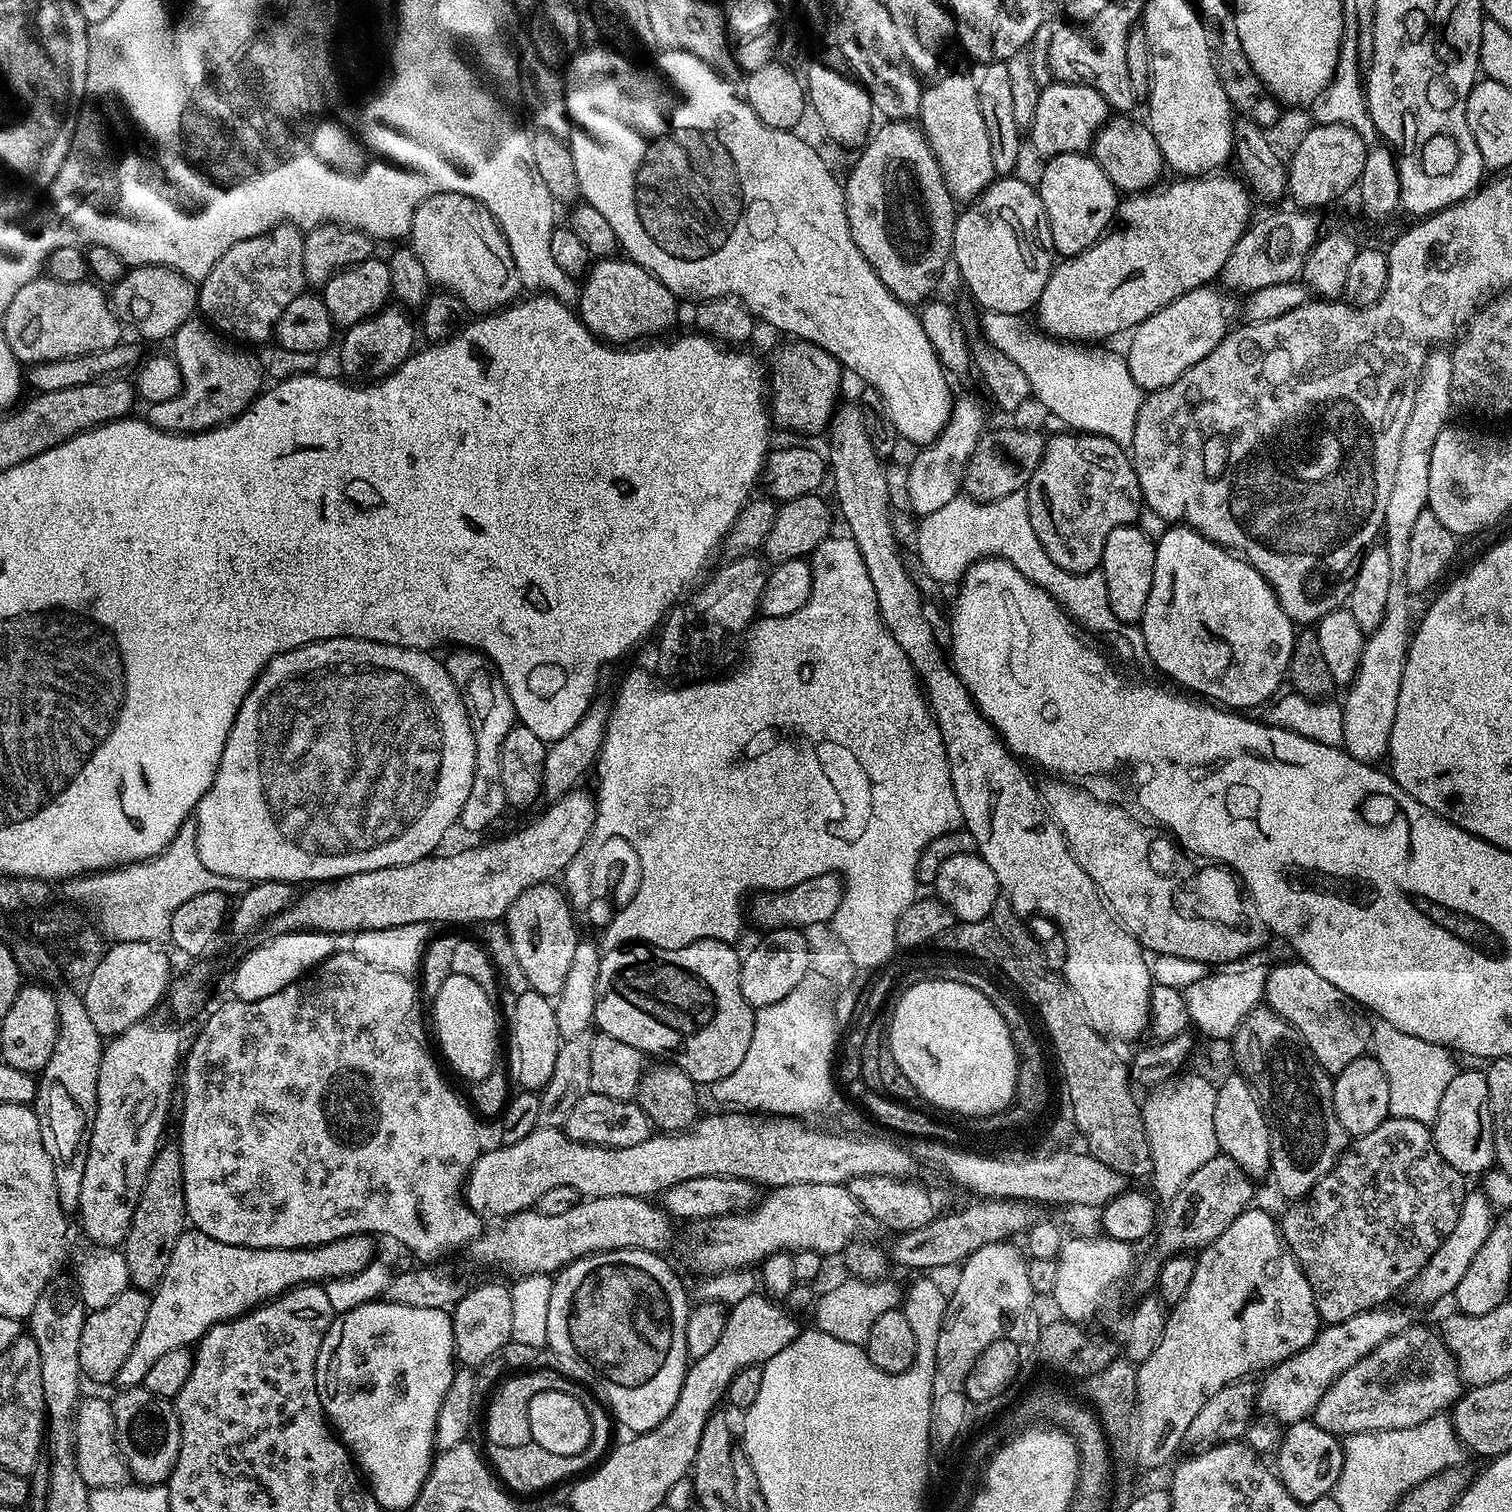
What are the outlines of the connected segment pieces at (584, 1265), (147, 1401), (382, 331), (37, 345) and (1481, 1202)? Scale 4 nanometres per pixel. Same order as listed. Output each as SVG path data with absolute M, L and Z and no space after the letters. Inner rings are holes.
M633 1248L593 1252L555 1273L550 1290L547 1347L565 1356L600 1391L601 1398L612 1407L611 1415L617 1421L620 1419L632 1434L648 1432L674 1410L690 1365L686 1350L688 1292L664 1258Z
M141 1386L139 1388L125 1388L117 1391L116 1398L111 1401L113 1410L113 1434L116 1448L125 1462L127 1475L141 1486L150 1484L164 1484L172 1475L178 1450L180 1449L180 1423L173 1401L163 1396L155 1396L153 1392Z
M385 306L370 318L343 329L340 368L345 373L341 373L356 382L375 382L384 380L394 370L398 370L398 366L402 366L402 362L406 362L417 347L418 328L415 323L412 325L407 315L411 316L403 307Z
M51 278L30 282L30 286L18 290L2 320L6 342L10 342L10 350L14 350L16 359L24 366L90 355L114 347L122 340L122 325L112 313L109 297L95 282L71 284Z
M1465 1191L1458 1222L1454 1222L1454 1230L1440 1243L1440 1249L1430 1258L1428 1265L1409 1282L1406 1296L1416 1304L1432 1304L1443 1296L1451 1297L1458 1282L1466 1278L1466 1270L1470 1270L1470 1262L1474 1262L1474 1258L1485 1251L1493 1223L1494 1209L1492 1203L1484 1197L1483 1191Z

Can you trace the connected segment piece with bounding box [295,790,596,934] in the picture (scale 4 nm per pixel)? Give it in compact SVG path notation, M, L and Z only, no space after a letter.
M573 790L562 798L551 801L548 809L533 824L525 826L521 832L514 832L502 840L490 844L480 844L477 848L464 848L449 856L433 854L418 862L402 866L390 866L370 870L353 876L341 876L335 882L324 882L312 886L309 892L297 895L295 900L302 902L302 927L309 932L348 932L355 934L366 930L386 930L390 926L410 926L410 922L439 924L469 924L475 926L484 920L500 920L507 917L508 908L523 892L536 884L555 881L566 866L582 851L585 851L596 821L596 801L593 793Z

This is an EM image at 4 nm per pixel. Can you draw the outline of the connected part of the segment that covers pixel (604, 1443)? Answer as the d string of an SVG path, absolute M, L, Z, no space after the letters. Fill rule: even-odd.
M597 1419L593 1423L592 1437L586 1446L586 1450L582 1450L582 1454L554 1454L551 1450L542 1450L542 1446L534 1443L526 1446L494 1446L489 1443L486 1448L486 1456L500 1483L513 1493L544 1492L547 1488L562 1483L563 1480L569 1479L568 1481L571 1481L581 1474L595 1469L601 1463L609 1451L608 1439L612 1436L613 1421L608 1420Z

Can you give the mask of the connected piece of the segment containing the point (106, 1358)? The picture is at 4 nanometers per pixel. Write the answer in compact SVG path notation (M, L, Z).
M129 1286L110 1302L110 1306L102 1306L102 1310L91 1310L85 1315L78 1346L78 1362L85 1381L110 1385L115 1381L118 1370L122 1370L122 1362L126 1362L130 1350L134 1350L134 1342L138 1342L138 1334L142 1334L142 1326L146 1326L151 1301L152 1296L145 1289Z

